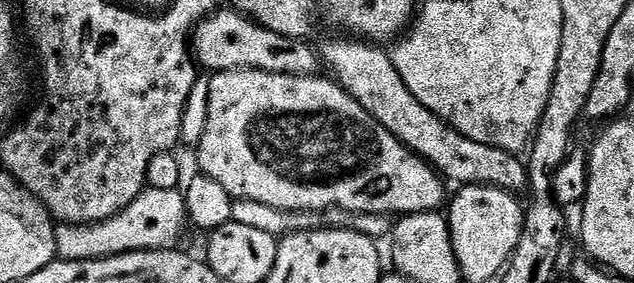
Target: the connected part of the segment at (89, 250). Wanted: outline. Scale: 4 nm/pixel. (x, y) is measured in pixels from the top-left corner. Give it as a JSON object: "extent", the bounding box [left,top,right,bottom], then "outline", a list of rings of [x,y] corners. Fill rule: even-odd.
{"extent":[55,187,188,259],"outline":[[[147,187],[125,209],[121,209],[121,213],[117,213],[105,221],[101,221],[100,223],[59,223],[55,229],[55,254],[60,259],[104,259],[110,255],[125,254],[135,250],[165,250],[167,248],[174,248],[179,243],[177,242],[178,239],[183,235],[183,226],[186,225],[187,227],[188,223],[186,201],[182,190],[170,191],[169,189],[153,189],[152,187]]]}

